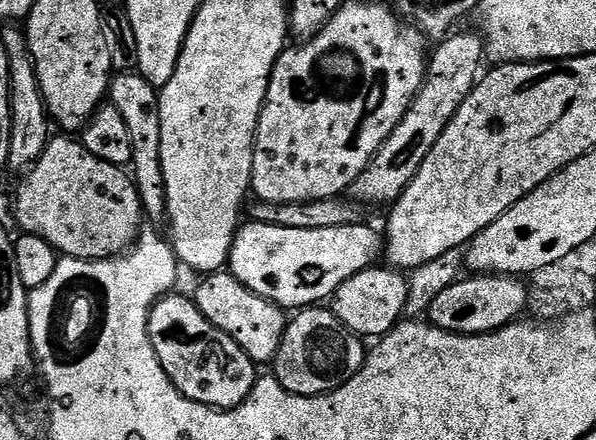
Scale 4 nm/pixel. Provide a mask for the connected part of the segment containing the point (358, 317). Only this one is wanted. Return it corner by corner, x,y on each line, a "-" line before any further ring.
369,267
346,279
346,283
342,283
342,287
338,287
338,291
330,298
333,315
346,328
360,337
372,337
371,339
379,339
396,327
403,316
404,303
408,298
407,280
399,272
376,268

